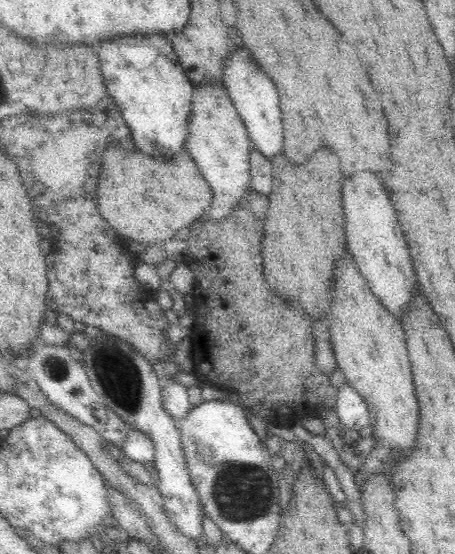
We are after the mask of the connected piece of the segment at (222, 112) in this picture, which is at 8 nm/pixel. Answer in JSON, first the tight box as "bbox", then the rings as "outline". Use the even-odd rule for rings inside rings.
{"bbox":[185,79,251,222],"outline":[[[216,79],[193,84],[192,106],[185,138],[185,148],[198,165],[213,192],[210,208],[204,211],[205,220],[222,222],[228,218],[250,190],[249,152],[251,142],[247,128],[240,118],[225,84]]]}

